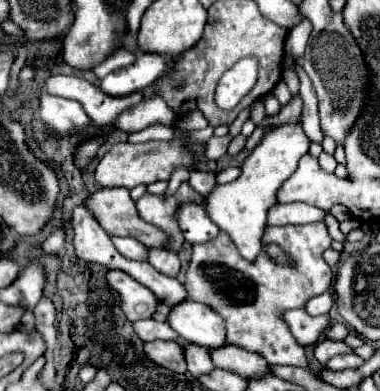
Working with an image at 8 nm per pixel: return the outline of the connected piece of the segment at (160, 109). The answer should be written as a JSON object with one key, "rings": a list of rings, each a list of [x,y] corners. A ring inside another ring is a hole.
{"rings":[[[152,97],[152,99],[142,99],[136,105],[136,109],[128,111],[128,115],[122,115],[122,119],[118,119],[118,129],[126,131],[126,133],[134,133],[134,131],[142,131],[154,123],[172,125],[174,119],[176,119],[176,115],[168,109],[168,105],[160,97]]]}

